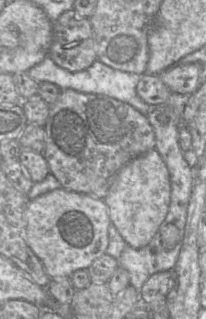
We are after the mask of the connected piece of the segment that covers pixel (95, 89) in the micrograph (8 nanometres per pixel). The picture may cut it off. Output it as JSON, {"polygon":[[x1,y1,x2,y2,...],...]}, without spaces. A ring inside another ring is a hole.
{"polygon":[[48,55,42,62,30,68,27,73,38,83,50,82,57,85,60,89,72,89,81,93,104,95,127,103,145,116,153,111,157,106,145,103,138,96,136,86,141,78,141,75,114,69,102,63,98,59,85,70,79,72,69,72,55,64]]}

